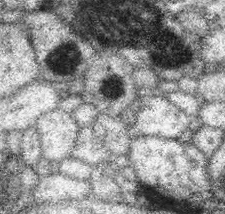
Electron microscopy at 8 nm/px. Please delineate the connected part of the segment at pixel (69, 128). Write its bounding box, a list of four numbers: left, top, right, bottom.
[37,108,80,161]

